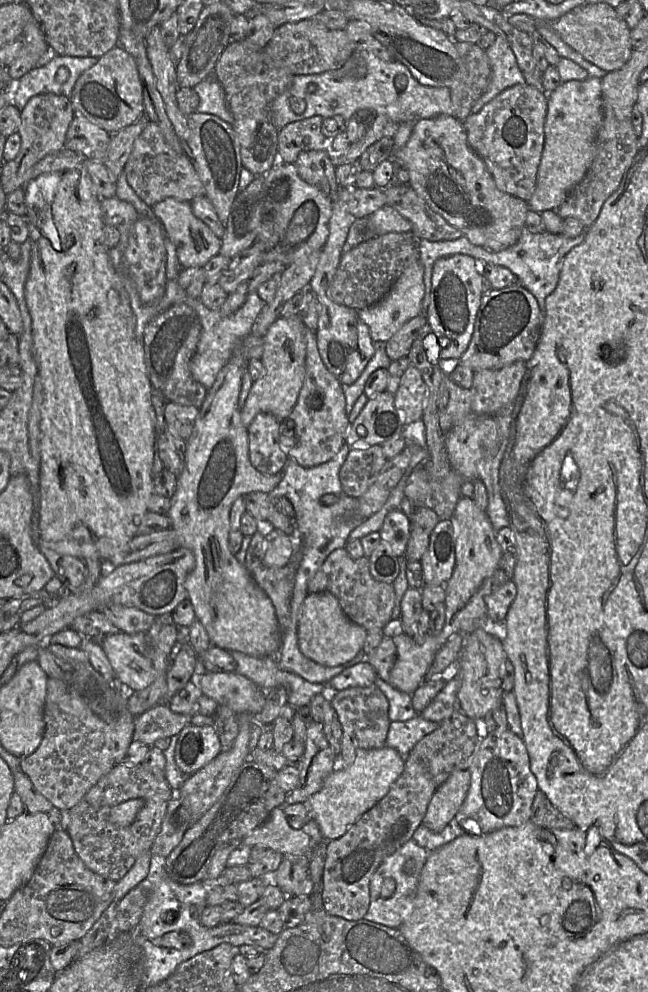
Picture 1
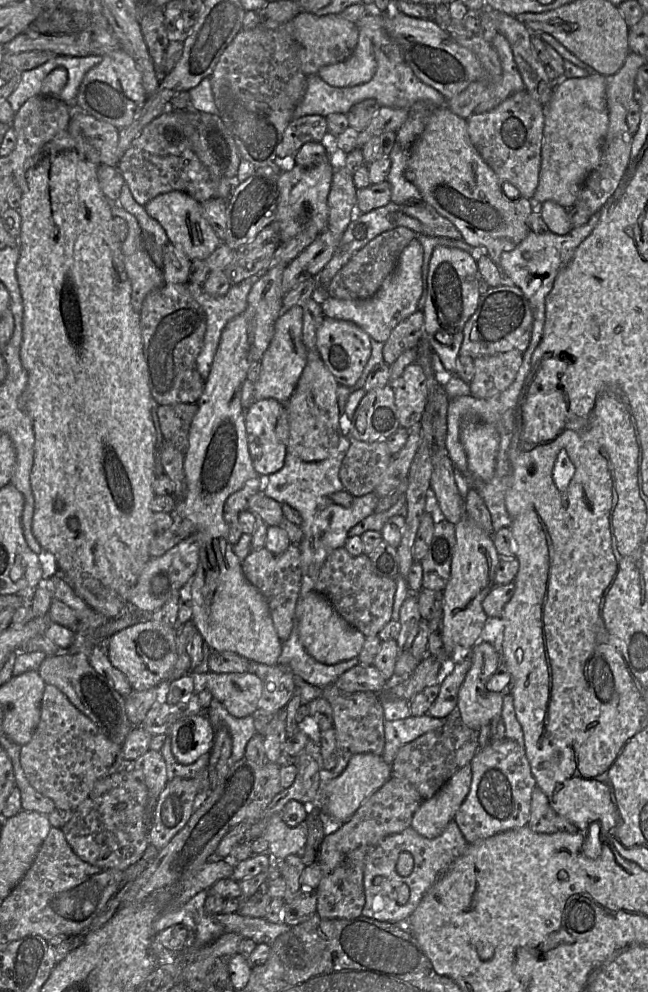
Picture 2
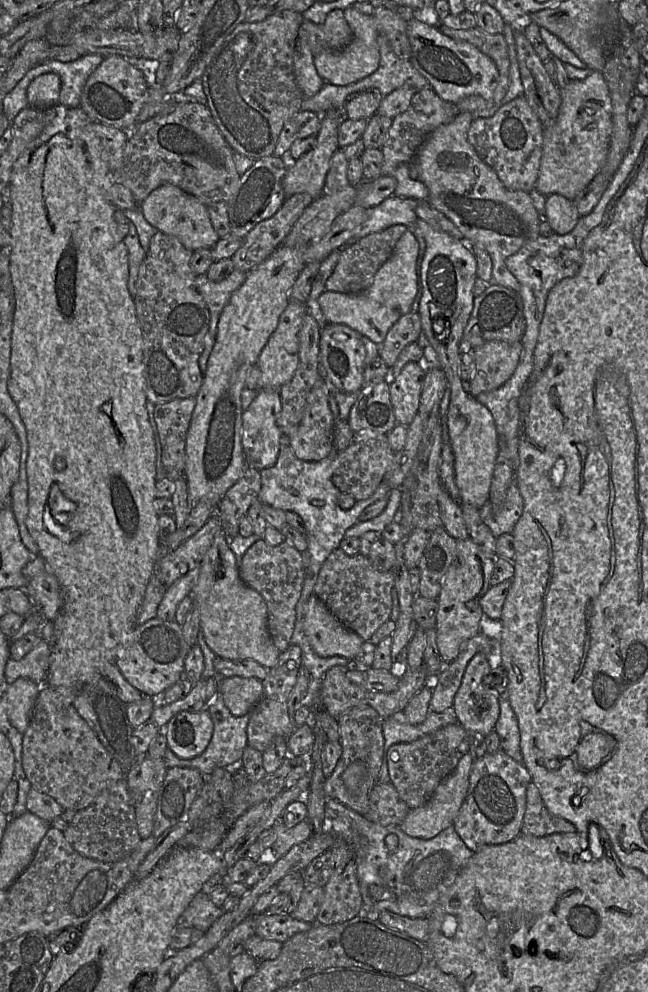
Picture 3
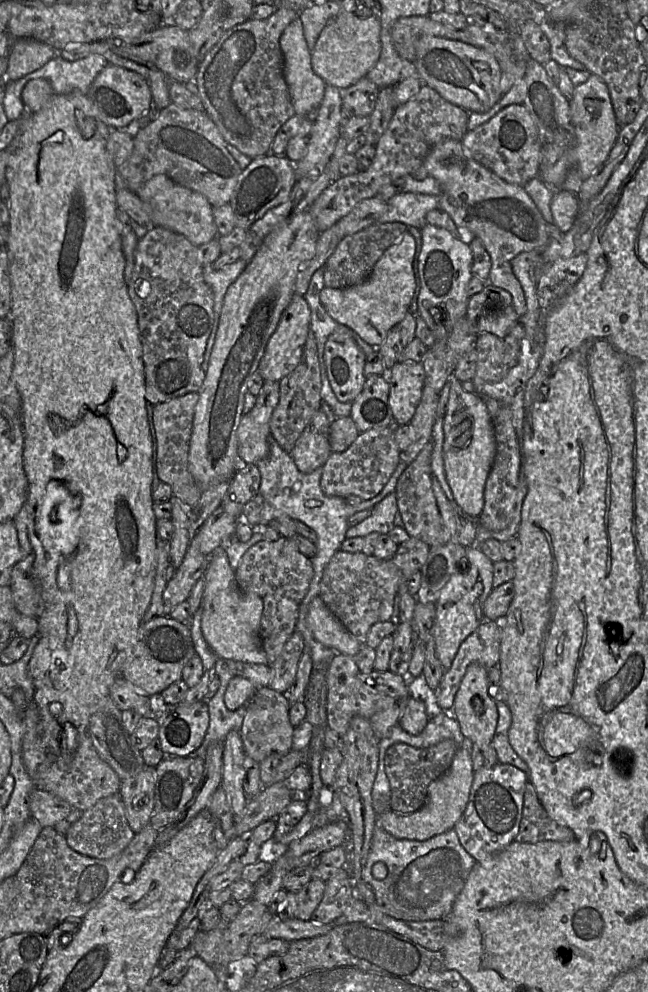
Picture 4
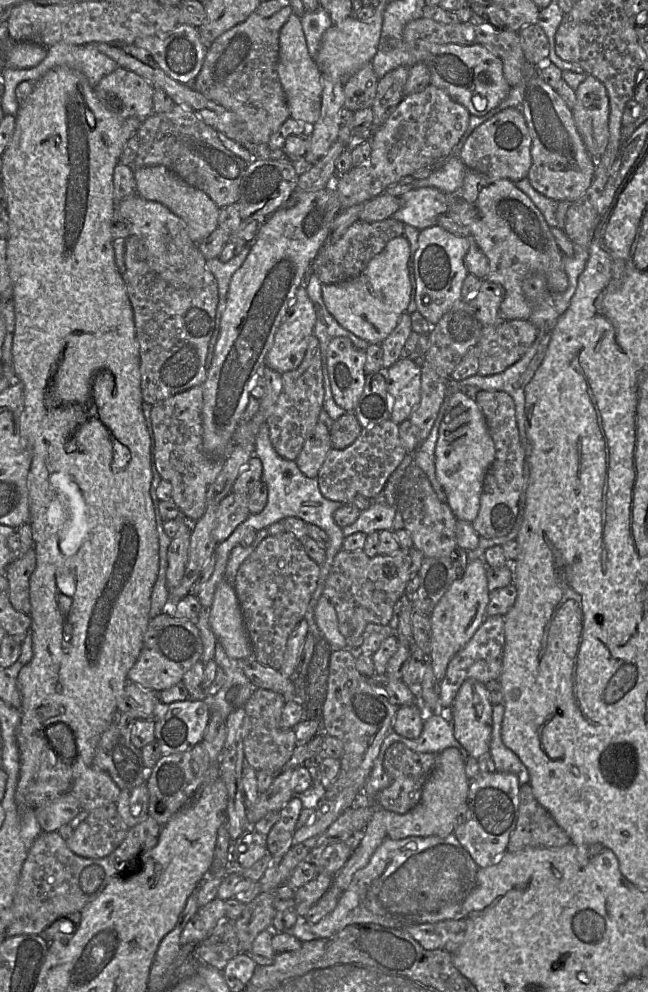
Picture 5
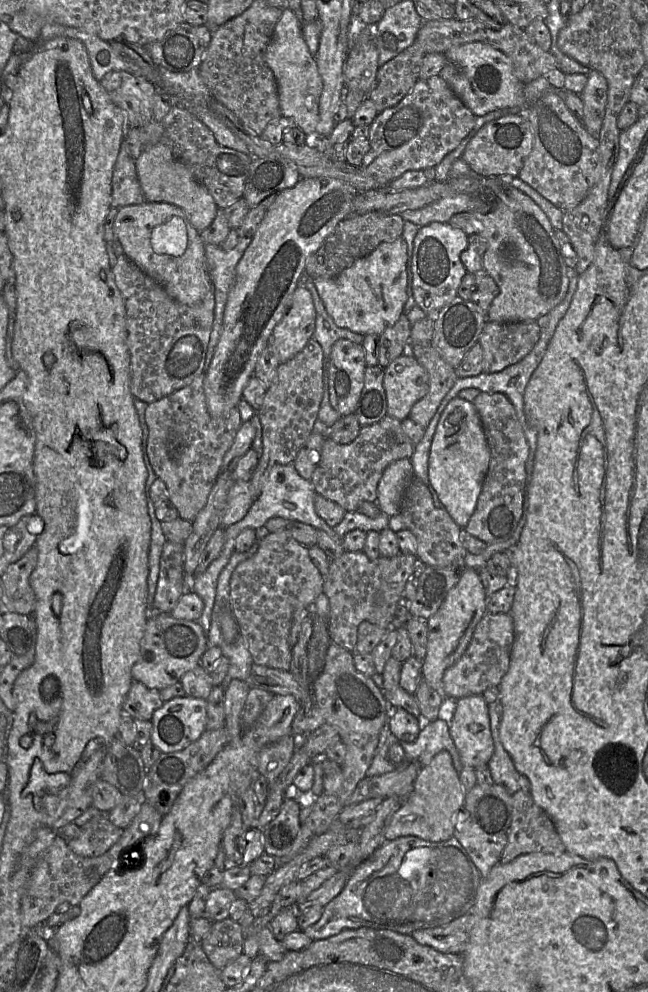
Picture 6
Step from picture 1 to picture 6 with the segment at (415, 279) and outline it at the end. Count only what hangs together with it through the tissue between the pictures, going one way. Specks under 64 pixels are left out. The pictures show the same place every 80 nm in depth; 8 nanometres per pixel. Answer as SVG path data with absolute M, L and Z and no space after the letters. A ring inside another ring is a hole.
M403 238L379 244L371 253L359 258L351 266L333 278L314 278L314 285L321 297L328 314L335 324L353 332L380 335L385 329L395 324L403 313L407 300L407 245Z

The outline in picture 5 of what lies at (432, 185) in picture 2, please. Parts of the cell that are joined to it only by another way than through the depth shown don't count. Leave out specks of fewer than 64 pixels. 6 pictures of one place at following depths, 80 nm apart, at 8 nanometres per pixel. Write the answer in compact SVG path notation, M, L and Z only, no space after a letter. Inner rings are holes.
M467 168L462 186L449 195L447 213L470 230L478 246L488 258L489 268L486 279L504 287L505 295L499 309L502 320L528 320L530 317L531 305L524 295L522 283L532 274L543 275L548 289L552 292L562 292L567 288L568 277L564 268L564 255L556 244L550 227L529 196L521 191L513 181L494 178Z

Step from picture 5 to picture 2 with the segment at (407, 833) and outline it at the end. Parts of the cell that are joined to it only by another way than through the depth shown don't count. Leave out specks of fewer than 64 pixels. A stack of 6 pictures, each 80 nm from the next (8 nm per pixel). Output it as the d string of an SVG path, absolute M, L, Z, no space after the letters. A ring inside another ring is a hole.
M471 765L458 770L430 799L423 800L414 813L411 828L434 839L440 836L467 797L472 779Z

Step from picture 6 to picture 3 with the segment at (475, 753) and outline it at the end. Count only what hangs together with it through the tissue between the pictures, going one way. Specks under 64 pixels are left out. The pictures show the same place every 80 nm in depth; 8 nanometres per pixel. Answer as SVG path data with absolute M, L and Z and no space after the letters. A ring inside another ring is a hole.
M483 653L475 654L466 666L464 675L459 689L457 690L454 701L452 705L452 710L457 718L457 722L470 734L470 735L482 735L487 736L491 731L495 729L496 722L499 717L499 696L497 693L488 690L483 685L483 678L490 671L489 659L494 659L492 657L487 657Z

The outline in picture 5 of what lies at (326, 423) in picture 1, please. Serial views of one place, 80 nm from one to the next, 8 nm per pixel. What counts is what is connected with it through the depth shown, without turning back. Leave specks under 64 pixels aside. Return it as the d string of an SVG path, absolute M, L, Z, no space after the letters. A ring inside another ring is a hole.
M318 421L295 459L299 470L306 477L316 478L331 448L330 429Z

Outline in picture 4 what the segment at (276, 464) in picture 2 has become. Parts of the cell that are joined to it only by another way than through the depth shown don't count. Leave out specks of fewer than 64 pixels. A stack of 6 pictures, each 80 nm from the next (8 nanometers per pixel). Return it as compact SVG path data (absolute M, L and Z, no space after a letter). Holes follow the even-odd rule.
M265 380L254 407L243 414L237 429L237 450L242 464L257 464L268 455L270 420L279 398L279 382Z

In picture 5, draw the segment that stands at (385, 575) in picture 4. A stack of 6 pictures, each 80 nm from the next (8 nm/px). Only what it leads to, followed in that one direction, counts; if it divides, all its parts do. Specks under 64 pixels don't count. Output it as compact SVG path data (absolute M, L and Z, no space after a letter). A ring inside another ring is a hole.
M400 547L391 555L374 557L368 557L363 550L341 549L336 554L323 594L336 611L338 628L346 640L347 649L358 653L363 642L363 632L369 623L389 625L395 603L404 595L412 576L418 574L424 558L423 553L415 547Z

